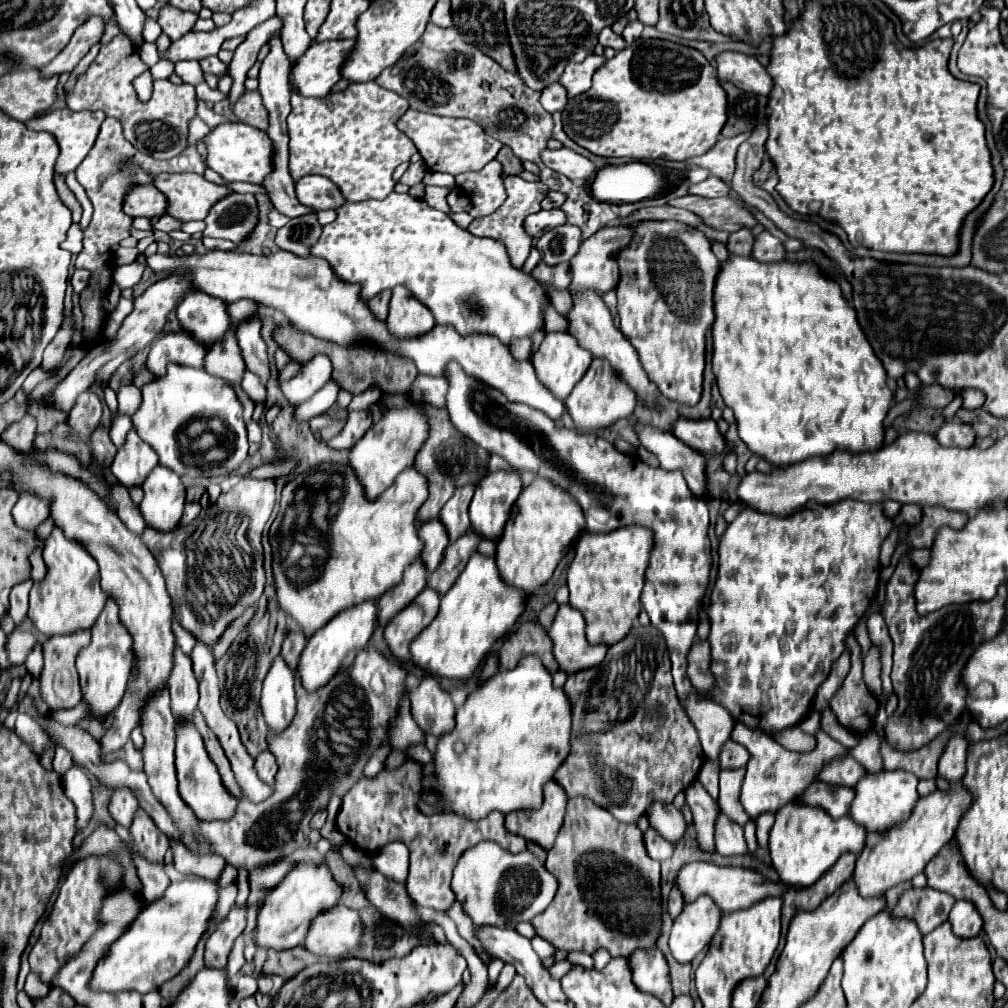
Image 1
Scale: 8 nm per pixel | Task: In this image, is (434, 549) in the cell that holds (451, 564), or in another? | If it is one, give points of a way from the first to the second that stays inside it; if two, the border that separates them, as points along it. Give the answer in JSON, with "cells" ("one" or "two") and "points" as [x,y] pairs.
{"cells":"two","points":[[427,574],[433,573],[438,568],[451,542]]}

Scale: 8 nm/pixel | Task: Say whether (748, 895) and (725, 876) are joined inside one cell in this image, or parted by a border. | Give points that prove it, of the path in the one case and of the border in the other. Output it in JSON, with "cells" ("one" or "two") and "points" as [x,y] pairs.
{"cells":"one","points":[[744,887]]}

